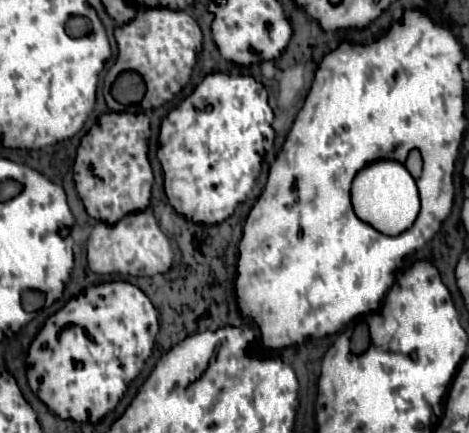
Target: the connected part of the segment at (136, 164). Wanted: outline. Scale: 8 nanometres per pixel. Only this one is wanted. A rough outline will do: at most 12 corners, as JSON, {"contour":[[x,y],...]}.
{"contour":[[105,112],[73,180],[91,218],[149,206],[149,118]]}

